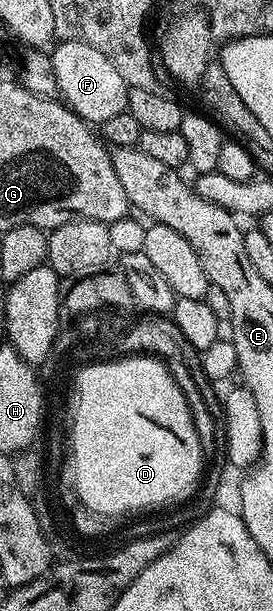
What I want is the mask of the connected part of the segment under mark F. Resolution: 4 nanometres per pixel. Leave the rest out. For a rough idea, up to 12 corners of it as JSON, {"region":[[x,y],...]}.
{"region":[[67,39],[49,52],[61,102],[101,125],[126,110],[116,65]]}

